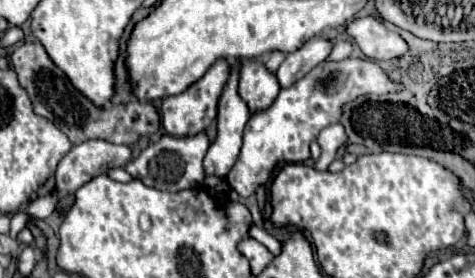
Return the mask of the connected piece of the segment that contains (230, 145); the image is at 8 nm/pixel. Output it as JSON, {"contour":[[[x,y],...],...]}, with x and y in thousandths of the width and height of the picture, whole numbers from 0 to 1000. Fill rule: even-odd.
{"contour":[[[491,248],[478,313],[461,356],[457,493],[444,514],[427,579],[436,637],[453,629],[469,644],[482,622],[482,608],[495,594],[507,543],[507,486],[528,414],[520,378],[499,335],[499,291],[503,291],[503,255]]]}

